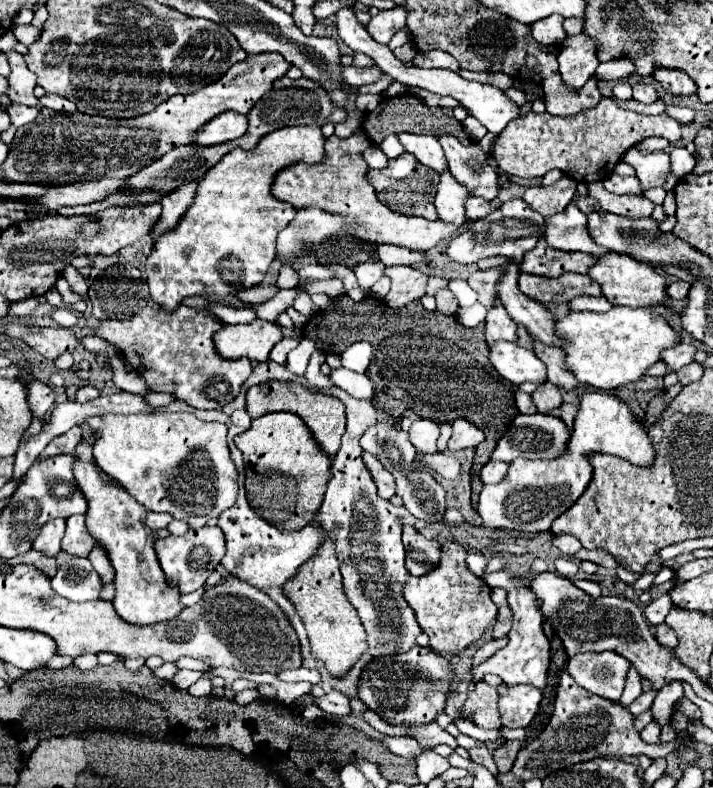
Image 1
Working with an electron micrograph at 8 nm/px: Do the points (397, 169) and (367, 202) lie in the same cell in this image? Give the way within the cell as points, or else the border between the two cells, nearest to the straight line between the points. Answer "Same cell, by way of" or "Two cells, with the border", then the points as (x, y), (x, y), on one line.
Two cells, with the border (369, 169), (366, 176), (368, 182), (374, 187), (380, 202), (385, 204), (390, 210), (398, 214), (422, 217), (431, 221), (437, 219)

